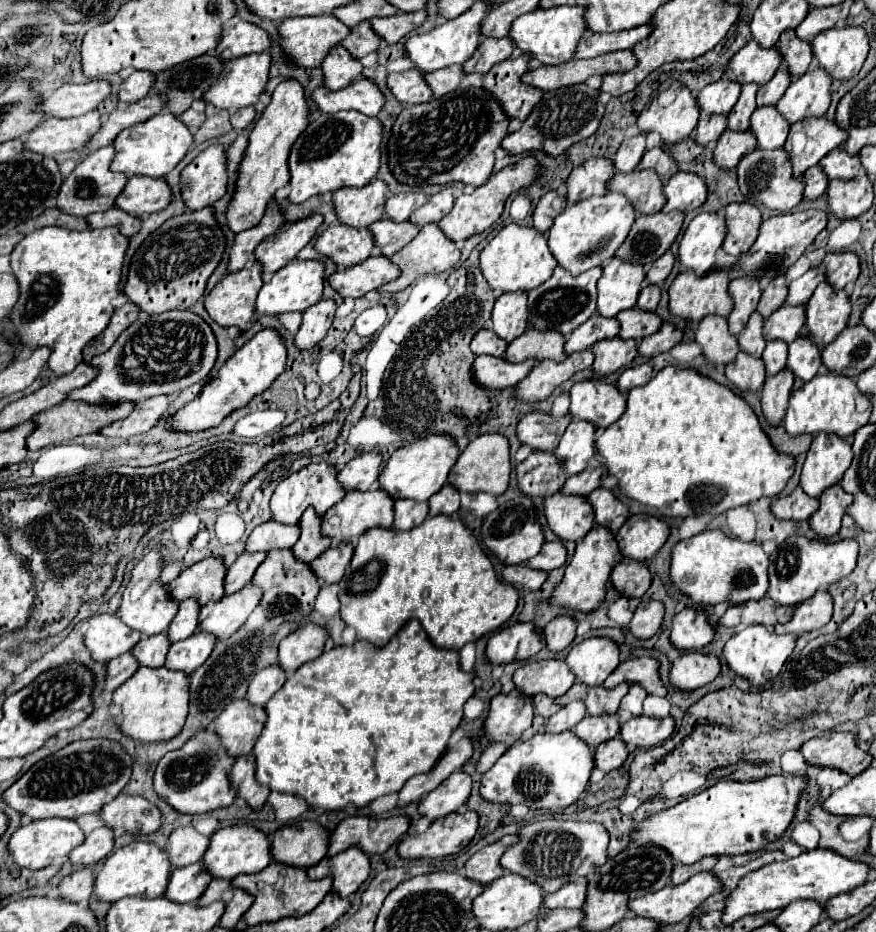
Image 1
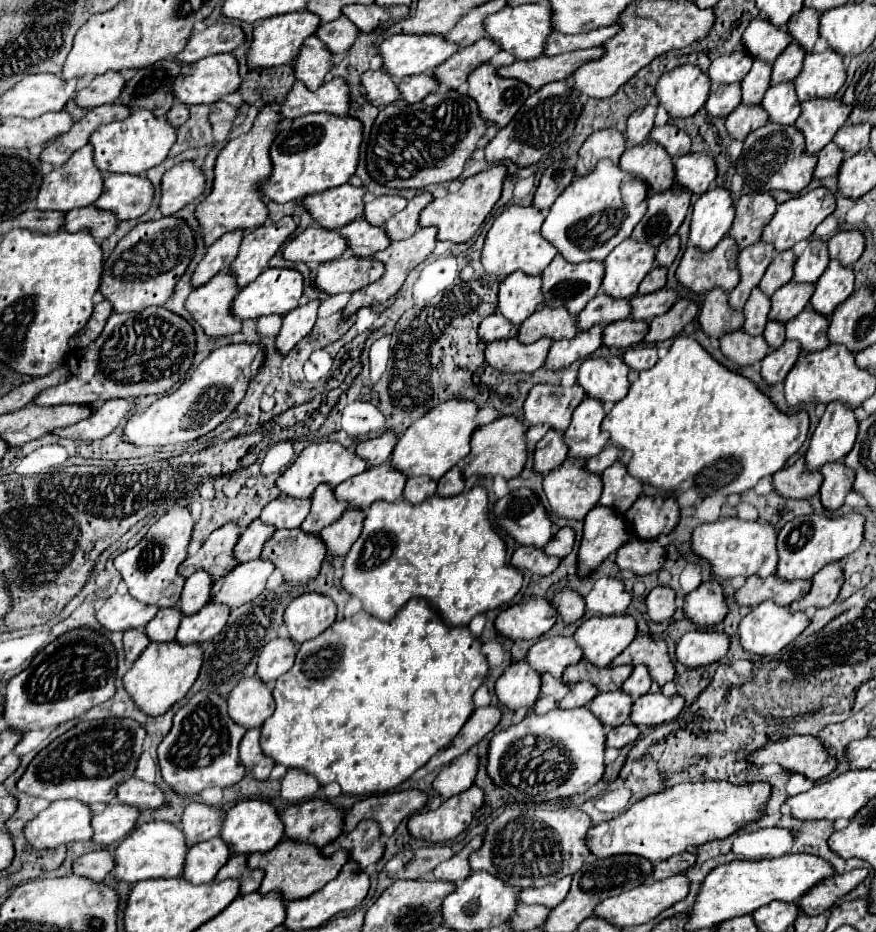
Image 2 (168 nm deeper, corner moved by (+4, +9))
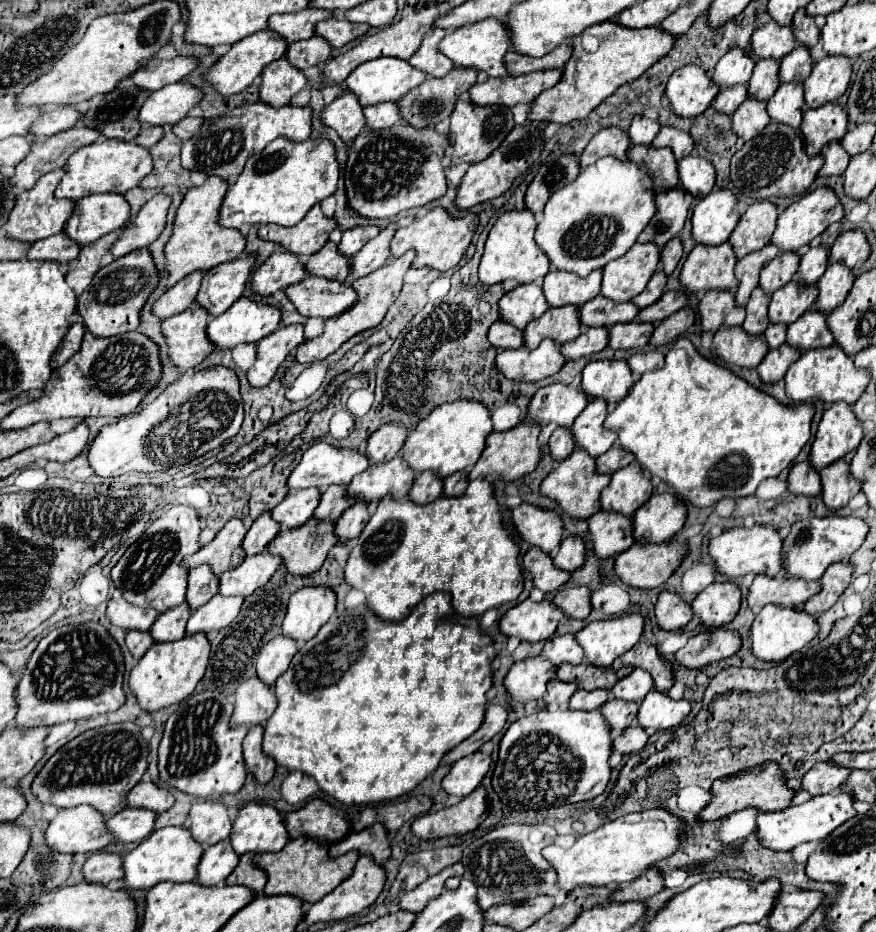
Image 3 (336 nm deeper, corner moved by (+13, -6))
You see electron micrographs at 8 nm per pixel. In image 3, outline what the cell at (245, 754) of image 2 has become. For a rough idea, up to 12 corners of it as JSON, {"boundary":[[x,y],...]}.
{"boundary":[[263,726],[243,740],[247,772],[259,784],[273,778],[275,764],[261,752]]}

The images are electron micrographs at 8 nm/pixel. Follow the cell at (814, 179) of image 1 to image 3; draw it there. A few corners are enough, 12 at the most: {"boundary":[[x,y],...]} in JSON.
{"boundary":[[833,142],[823,148],[819,176],[841,176],[849,156]]}

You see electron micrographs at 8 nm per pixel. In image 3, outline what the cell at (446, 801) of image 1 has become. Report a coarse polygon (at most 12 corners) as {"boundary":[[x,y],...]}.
{"boundary":[[475,752],[453,764],[441,786],[463,800],[479,786],[491,758]]}

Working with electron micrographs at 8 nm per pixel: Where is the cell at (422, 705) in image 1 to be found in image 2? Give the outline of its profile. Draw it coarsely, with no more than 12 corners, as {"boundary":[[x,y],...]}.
{"boundary":[[422,597],[302,643],[262,751],[396,789],[488,675]]}

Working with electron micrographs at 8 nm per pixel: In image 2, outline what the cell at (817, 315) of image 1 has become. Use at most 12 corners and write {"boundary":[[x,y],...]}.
{"boundary":[[832,259],[810,305],[822,315],[854,291],[852,267]]}

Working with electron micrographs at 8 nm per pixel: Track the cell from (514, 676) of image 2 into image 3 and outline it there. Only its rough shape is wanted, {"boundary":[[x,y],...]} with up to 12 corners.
{"boundary":[[541,656],[515,662],[505,676],[511,700],[545,694],[555,668]]}

